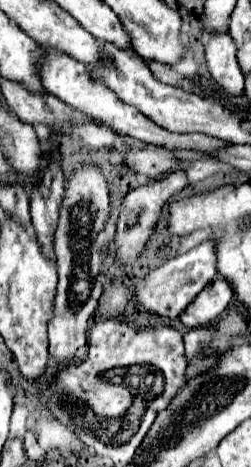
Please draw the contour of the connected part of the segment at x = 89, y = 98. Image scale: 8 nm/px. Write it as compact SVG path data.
M42 47L48 55L46 59L40 63L40 75L42 75L42 85L46 87L46 91L50 91L54 97L62 99L64 103L76 107L78 111L98 119L102 125L114 129L116 133L120 135L128 135L128 137L134 137L138 141L144 141L148 145L158 145L158 147L168 147L168 149L198 149L202 153L214 153L214 149L220 149L224 147L226 143L220 141L220 139L214 139L214 137L206 137L206 135L200 135L200 133L190 133L190 135L180 135L180 133L170 133L166 129L160 129L158 125L154 125L154 121L150 121L146 115L142 115L138 109L134 109L132 105L126 105L122 103L114 91L110 91L108 87L104 87L102 83L96 83L92 77L90 77L90 71L86 69L84 63L80 61L74 61L72 57L68 55L62 55L62 53L56 53L54 49L48 49L48 47Z

